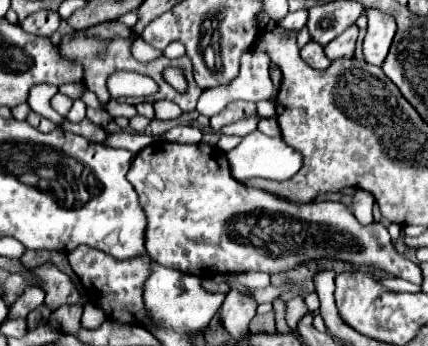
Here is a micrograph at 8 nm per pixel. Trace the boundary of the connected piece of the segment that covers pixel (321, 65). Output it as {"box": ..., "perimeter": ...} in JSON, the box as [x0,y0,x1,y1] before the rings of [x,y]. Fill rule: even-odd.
{"box":[301,42,331,70],"perimeter":[[[307,42],[303,48],[301,48],[301,58],[309,64],[309,66],[313,66],[315,70],[325,70],[329,64],[331,64],[331,60],[325,56],[325,52],[323,52],[323,46],[319,46],[317,42]]]}

